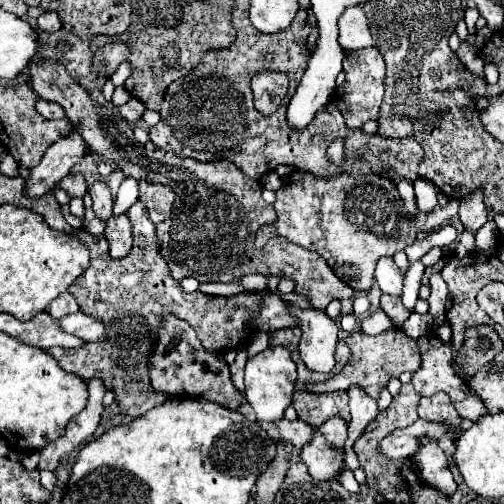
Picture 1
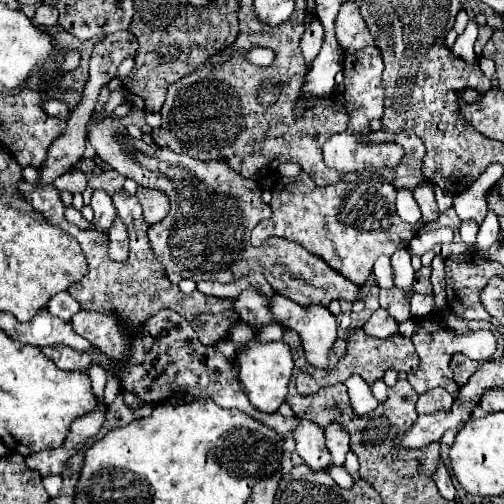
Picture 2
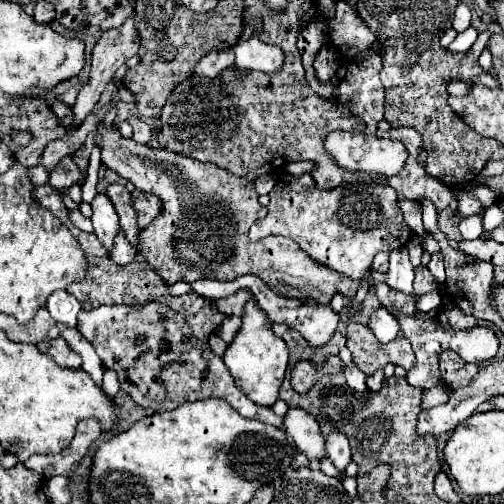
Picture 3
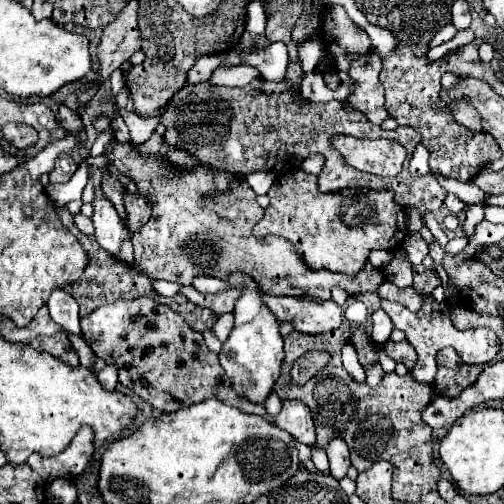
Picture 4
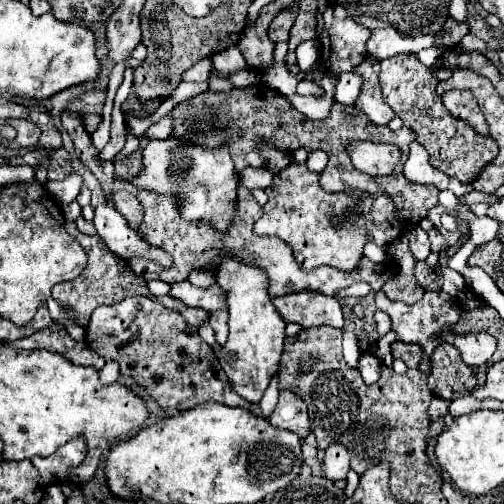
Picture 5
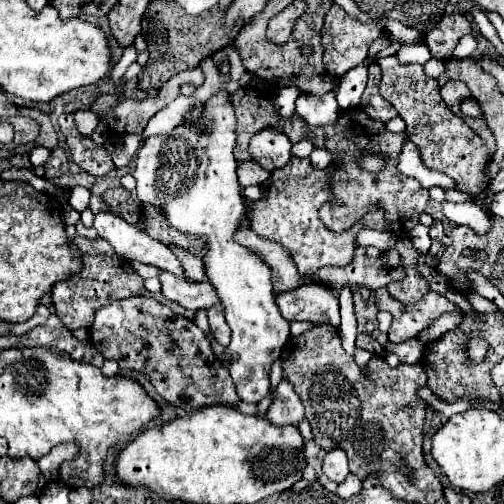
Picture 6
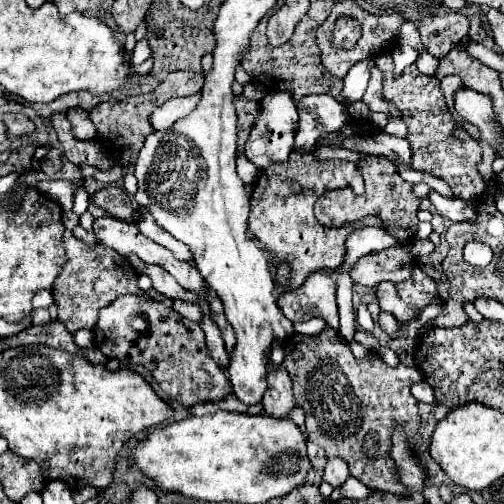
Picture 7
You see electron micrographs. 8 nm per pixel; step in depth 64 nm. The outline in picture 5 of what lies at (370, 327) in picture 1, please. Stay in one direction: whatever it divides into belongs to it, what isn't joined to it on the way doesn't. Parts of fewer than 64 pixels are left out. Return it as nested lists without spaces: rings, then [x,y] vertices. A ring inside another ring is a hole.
[[[376,310],[374,320],[376,320],[376,332],[378,332],[378,336],[384,336],[384,334],[388,334],[388,332],[390,332],[392,324],[390,324],[390,320],[388,320],[388,314],[386,314],[386,312]]]

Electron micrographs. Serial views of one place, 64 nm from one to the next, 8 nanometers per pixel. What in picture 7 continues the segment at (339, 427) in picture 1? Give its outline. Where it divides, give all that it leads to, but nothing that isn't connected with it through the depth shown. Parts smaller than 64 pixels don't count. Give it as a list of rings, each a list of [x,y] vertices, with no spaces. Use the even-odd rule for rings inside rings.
[[[328,458],[326,468],[324,468],[324,480],[330,482],[334,488],[344,484],[348,478],[348,464],[346,460],[340,458]]]

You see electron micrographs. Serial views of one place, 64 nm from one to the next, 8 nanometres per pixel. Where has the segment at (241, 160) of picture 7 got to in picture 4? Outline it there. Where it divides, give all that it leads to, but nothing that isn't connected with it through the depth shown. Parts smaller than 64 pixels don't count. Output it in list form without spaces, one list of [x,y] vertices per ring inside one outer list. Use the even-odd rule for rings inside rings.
[[[254,172],[254,174],[246,176],[246,180],[256,194],[266,194],[270,190],[270,186],[274,184],[274,174],[272,172]]]

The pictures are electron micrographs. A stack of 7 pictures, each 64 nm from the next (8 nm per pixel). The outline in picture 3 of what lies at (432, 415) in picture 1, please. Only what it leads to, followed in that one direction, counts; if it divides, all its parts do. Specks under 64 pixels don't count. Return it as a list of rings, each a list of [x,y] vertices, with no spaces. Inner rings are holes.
[[[434,386],[430,390],[424,390],[424,396],[422,396],[422,408],[434,408],[434,406],[440,406],[440,404],[446,404],[448,402],[448,394],[450,390],[446,386]]]

